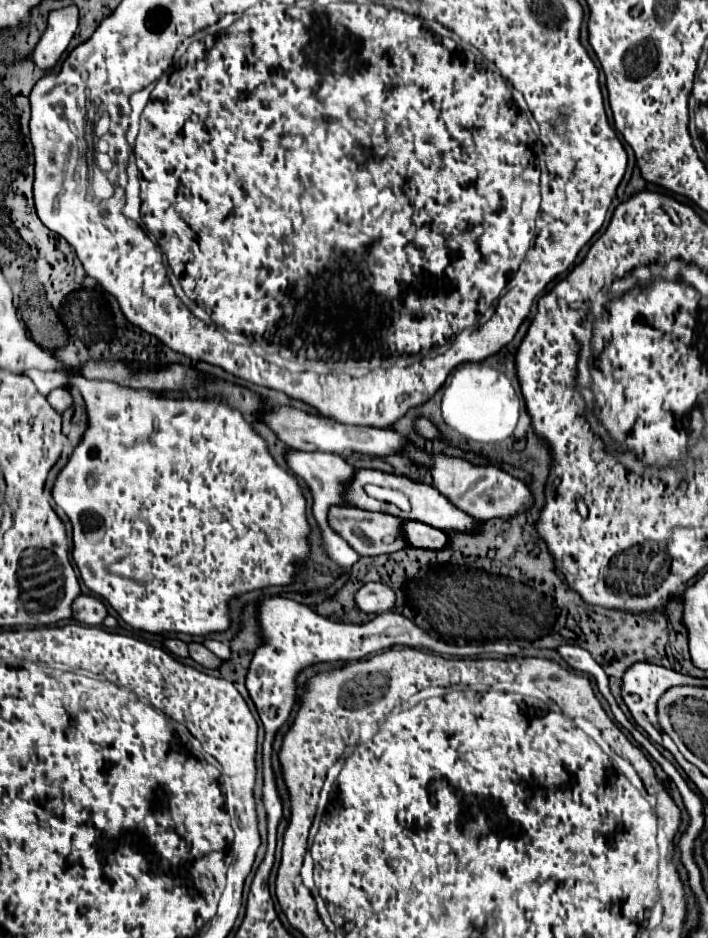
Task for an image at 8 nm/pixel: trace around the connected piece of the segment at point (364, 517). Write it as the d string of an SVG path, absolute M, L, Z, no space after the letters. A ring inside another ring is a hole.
M332 508L330 526L360 554L360 556L380 556L410 548L402 536L402 520L382 512L368 512L362 508Z

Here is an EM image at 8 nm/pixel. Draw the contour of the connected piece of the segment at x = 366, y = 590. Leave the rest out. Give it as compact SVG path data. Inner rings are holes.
M368 582L356 594L356 604L364 612L386 612L394 606L394 602L396 602L396 594L386 584Z

